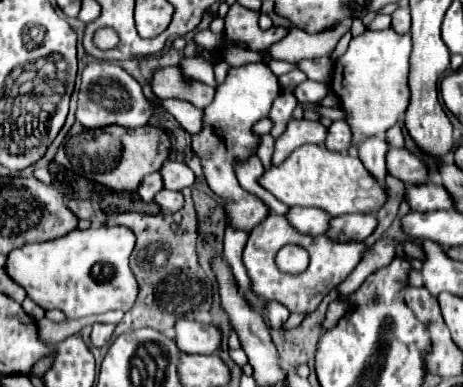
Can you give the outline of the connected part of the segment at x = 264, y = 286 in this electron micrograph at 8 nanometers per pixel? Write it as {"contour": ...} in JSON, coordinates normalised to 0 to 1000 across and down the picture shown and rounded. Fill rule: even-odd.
{"contour":[[[583,543],[583,553],[570,568],[570,579],[557,579],[540,599],[540,615],[536,615],[527,656],[523,656],[523,677],[527,677],[536,718],[540,718],[540,749],[553,765],[562,765],[566,775],[600,775],[626,806],[670,811],[670,806],[678,806],[687,796],[687,786],[695,780],[695,770],[721,739],[730,739],[739,724],[747,724],[747,713],[778,677],[786,646],[790,646],[790,636],[778,630],[778,625],[743,625],[743,630],[734,630],[734,625],[717,625],[717,620],[708,620],[700,610],[678,610],[674,615],[674,610],[644,605],[613,568],[613,558],[600,558],[592,543]],[[618,630],[652,630],[665,646],[665,656],[670,656],[670,687],[665,687],[665,698],[657,708],[626,713],[626,708],[609,708],[596,693],[592,661]]]}

